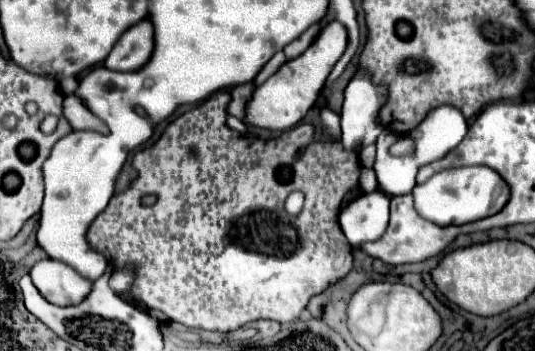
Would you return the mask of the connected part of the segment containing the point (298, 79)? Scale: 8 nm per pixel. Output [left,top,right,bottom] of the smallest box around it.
[243,21,347,131]

